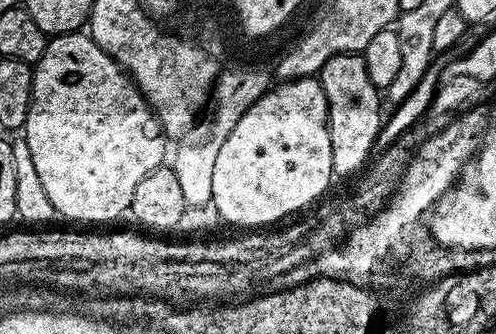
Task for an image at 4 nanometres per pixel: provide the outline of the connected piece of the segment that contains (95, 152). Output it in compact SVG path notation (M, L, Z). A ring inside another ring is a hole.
M78 30L76 32L62 32L60 34L54 35L52 39L46 43L45 49L43 50L43 54L35 61L35 67L33 68L33 102L29 106L29 113L27 114L27 118L25 119L25 127L23 129L23 139L27 142L27 146L31 150L31 162L35 162L35 174L39 174L39 182L43 182L43 190L47 190L47 198L51 198L51 202L55 206L55 210L62 217L66 216L69 220L82 220L82 225L85 226L105 226L108 220L117 220L121 215L128 213L130 211L131 205L133 203L133 195L135 194L135 186L139 186L139 182L143 182L143 178L149 172L154 172L155 169L162 167L164 158L166 159L167 150L165 154L165 144L166 141L164 139L156 140L156 136L159 137L162 135L163 129L155 119L155 113L152 108L149 107L149 104L145 101L144 96L141 95L140 90L138 90L137 85L133 83L132 79L127 75L124 68L121 67L117 61L112 60L110 56L108 56L103 49L99 47L97 43L94 42L92 38L84 31Z

